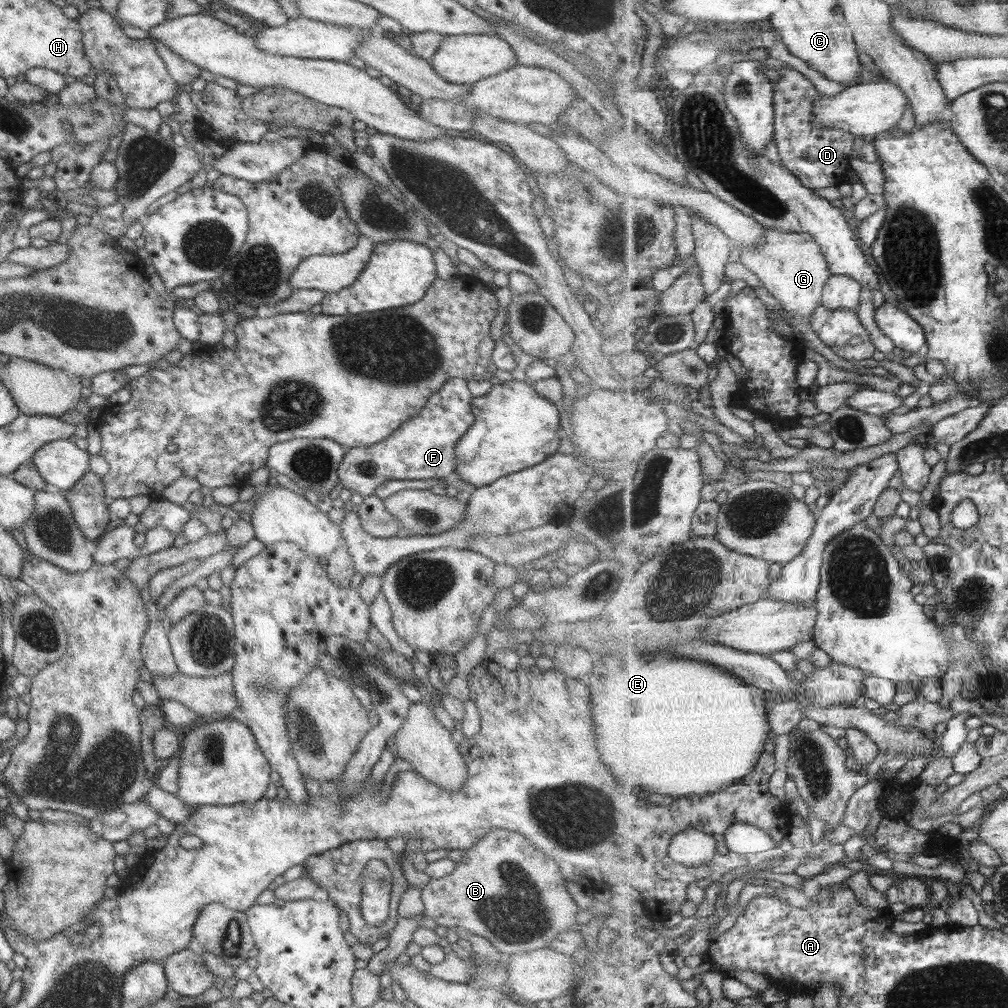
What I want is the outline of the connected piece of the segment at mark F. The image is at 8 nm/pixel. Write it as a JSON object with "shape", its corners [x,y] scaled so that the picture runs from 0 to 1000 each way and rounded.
{"shape":[[[458,375],[445,376],[426,393],[412,413],[402,417],[384,435],[365,443],[343,445],[333,464],[338,482],[360,494],[366,493],[376,480],[384,476],[438,476],[449,468],[452,438],[470,416],[466,408],[468,393],[461,381],[462,377]]]}

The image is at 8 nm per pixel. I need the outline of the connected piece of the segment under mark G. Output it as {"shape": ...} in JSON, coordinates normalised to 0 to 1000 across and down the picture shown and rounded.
{"shape":[[[759,228],[759,242],[753,246],[735,247],[734,260],[745,268],[757,280],[757,285],[767,296],[771,297],[773,304],[778,306],[783,313],[802,314],[809,307],[815,303],[815,296],[822,276],[825,274],[822,262],[814,250],[814,244],[807,238],[805,232],[793,230],[775,230],[775,228]]]}

